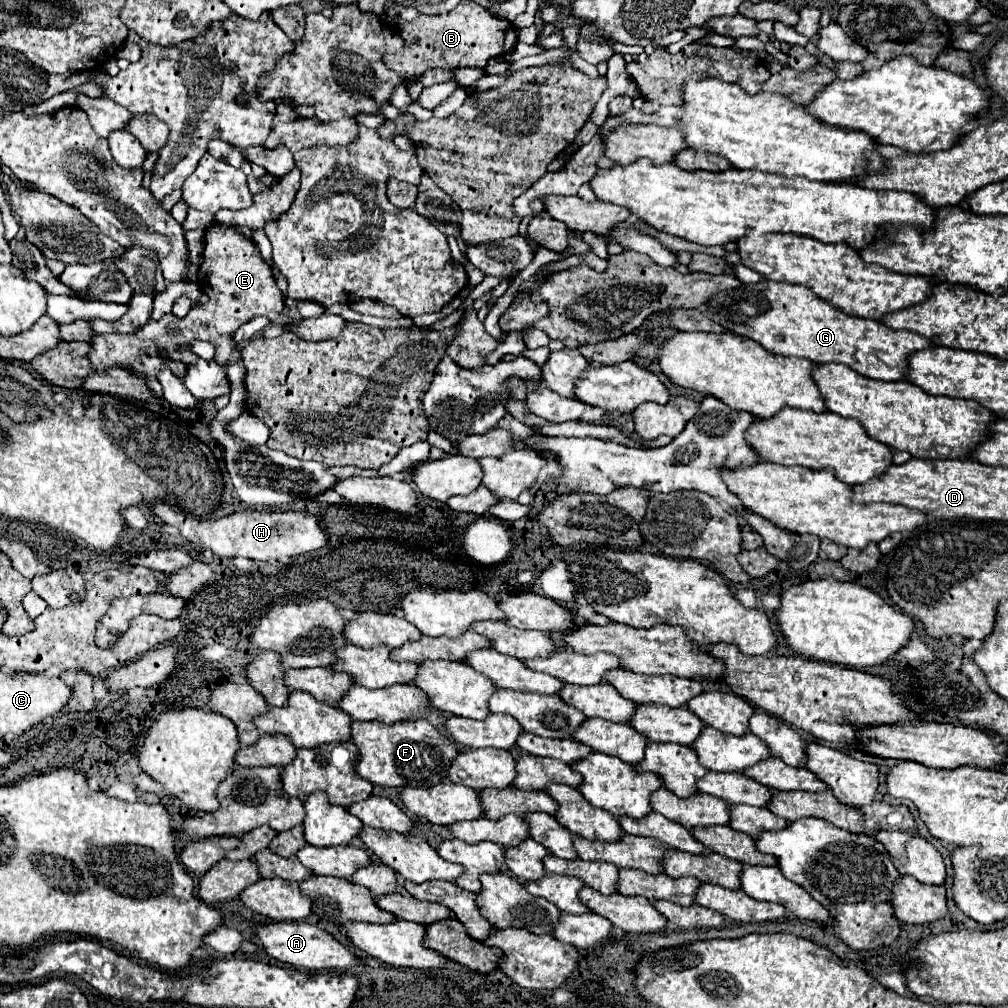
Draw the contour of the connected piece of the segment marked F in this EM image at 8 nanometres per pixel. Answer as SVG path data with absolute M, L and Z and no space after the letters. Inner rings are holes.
M412 718L400 720L394 724L380 722L352 722L352 744L358 748L358 776L380 786L432 786L438 782L448 782L446 770L448 764L456 758L456 744L440 734L428 720Z

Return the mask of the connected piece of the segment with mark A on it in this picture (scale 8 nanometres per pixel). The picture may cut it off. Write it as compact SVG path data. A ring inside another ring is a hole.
M270 922L270 924L256 924L252 928L260 948L276 958L278 962L290 964L294 968L308 968L308 970L348 970L354 966L358 958L350 954L342 944L338 944L328 932L308 924L308 922Z

